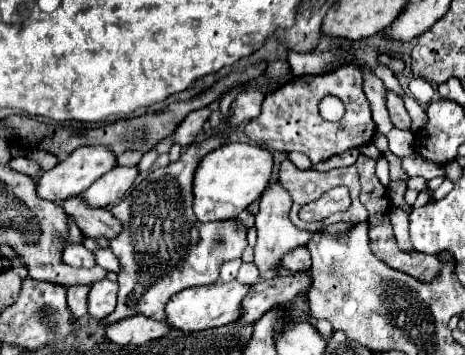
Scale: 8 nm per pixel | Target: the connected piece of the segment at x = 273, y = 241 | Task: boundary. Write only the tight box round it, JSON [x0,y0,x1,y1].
[254,185,356,279]

